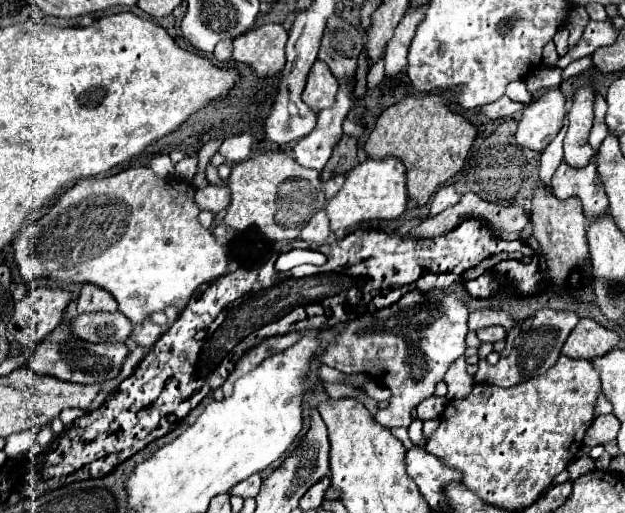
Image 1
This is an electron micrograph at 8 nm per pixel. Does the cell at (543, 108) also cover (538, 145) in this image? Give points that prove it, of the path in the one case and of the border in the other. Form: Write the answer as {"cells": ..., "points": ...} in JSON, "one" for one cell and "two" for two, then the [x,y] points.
{"cells":"one","points":[[547,120],[537,144]]}

